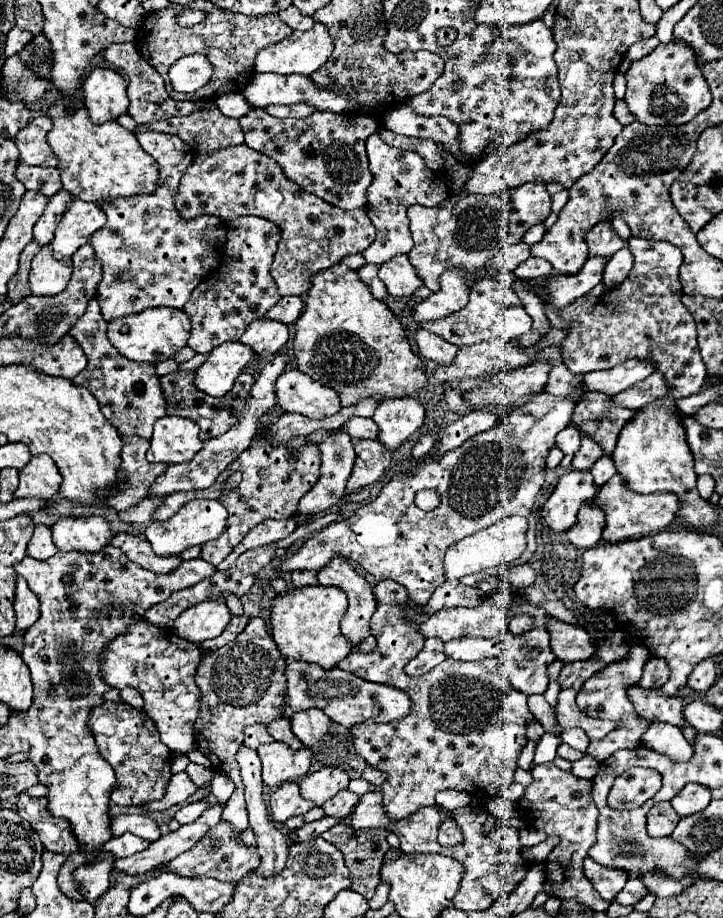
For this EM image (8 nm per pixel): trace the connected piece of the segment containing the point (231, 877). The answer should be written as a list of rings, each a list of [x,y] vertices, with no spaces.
[[[221,821],[217,827],[213,827],[195,847],[191,847],[189,851],[181,853],[179,857],[175,857],[169,865],[167,865],[167,871],[175,871],[179,875],[185,875],[185,877],[215,877],[219,881],[239,881],[245,873],[249,873],[251,869],[257,869],[259,867],[259,853],[255,847],[245,847],[237,841],[231,841],[235,839],[235,835],[231,837],[231,825]]]

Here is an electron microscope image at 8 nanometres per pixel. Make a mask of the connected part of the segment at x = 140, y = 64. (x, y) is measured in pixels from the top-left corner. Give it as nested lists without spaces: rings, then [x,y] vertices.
[[[135,41],[109,45],[109,49],[105,49],[105,57],[113,67],[123,69],[123,75],[127,77],[127,95],[129,95],[129,111],[127,113],[137,123],[149,123],[149,121],[167,119],[167,117],[173,117],[173,115],[191,115],[197,109],[197,105],[193,101],[179,103],[179,101],[173,101],[169,97],[169,93],[163,87],[161,75],[151,69],[151,65],[141,57],[141,53],[137,53]]]

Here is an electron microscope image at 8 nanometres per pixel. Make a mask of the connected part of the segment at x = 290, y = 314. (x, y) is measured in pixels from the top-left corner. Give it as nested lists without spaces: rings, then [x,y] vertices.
[[[285,295],[285,297],[281,297],[281,301],[273,309],[269,309],[265,313],[265,317],[277,319],[277,321],[283,321],[285,325],[289,325],[289,323],[297,321],[297,317],[301,315],[301,309],[303,309],[303,299],[301,297]]]

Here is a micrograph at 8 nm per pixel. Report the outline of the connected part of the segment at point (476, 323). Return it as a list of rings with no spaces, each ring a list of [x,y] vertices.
[[[485,277],[477,281],[477,285],[473,285],[469,303],[461,311],[437,321],[423,321],[421,327],[429,329],[431,333],[437,333],[453,345],[473,345],[489,337],[505,337],[505,341],[513,341],[531,329],[531,317],[525,313],[523,303],[513,291],[513,285],[503,283],[495,277]]]

